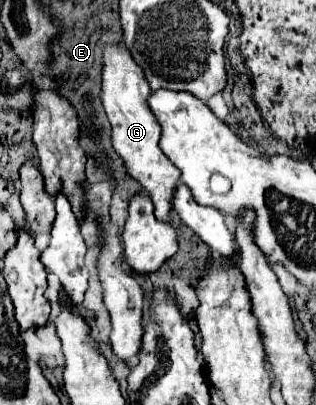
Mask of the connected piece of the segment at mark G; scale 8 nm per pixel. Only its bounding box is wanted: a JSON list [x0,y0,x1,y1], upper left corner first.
[101,43,179,223]

